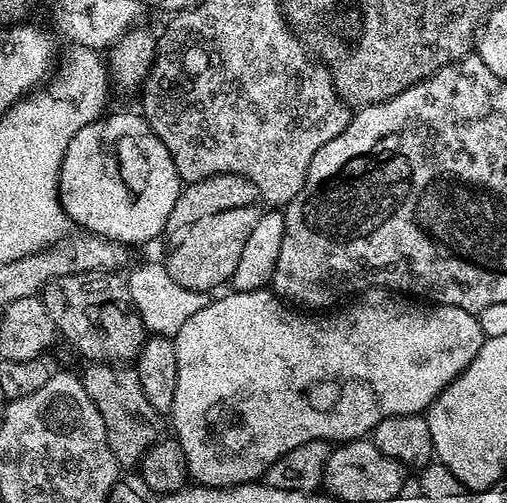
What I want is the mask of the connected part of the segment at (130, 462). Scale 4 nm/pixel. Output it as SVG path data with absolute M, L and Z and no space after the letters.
M91 362L81 370L81 377L85 392L93 400L97 412L101 412L101 420L105 420L107 443L116 462L123 468L138 467L143 454L160 440L165 418L149 404L137 372L127 364Z

